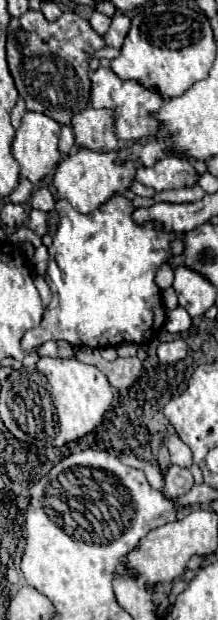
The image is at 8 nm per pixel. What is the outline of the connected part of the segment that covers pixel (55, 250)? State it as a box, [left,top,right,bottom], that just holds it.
[21,196,175,354]

